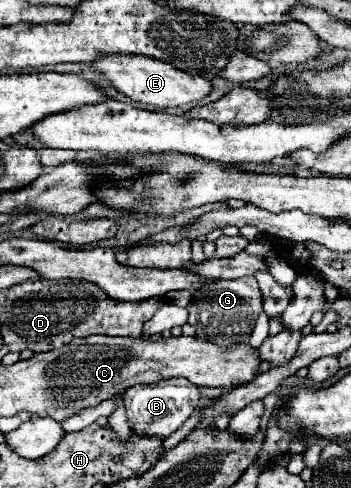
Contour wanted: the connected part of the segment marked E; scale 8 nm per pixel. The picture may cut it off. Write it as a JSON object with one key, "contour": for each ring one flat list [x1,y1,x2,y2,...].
{"contour":[[105,54,105,58,95,58,93,62,89,62,89,66,103,74,117,92,129,96,131,100,153,104,159,108,183,106,187,102,201,100,211,90,211,82,203,76,185,74,185,70,177,70,167,62,153,62,153,58,141,58,141,54,135,58,129,58,129,54]]}

